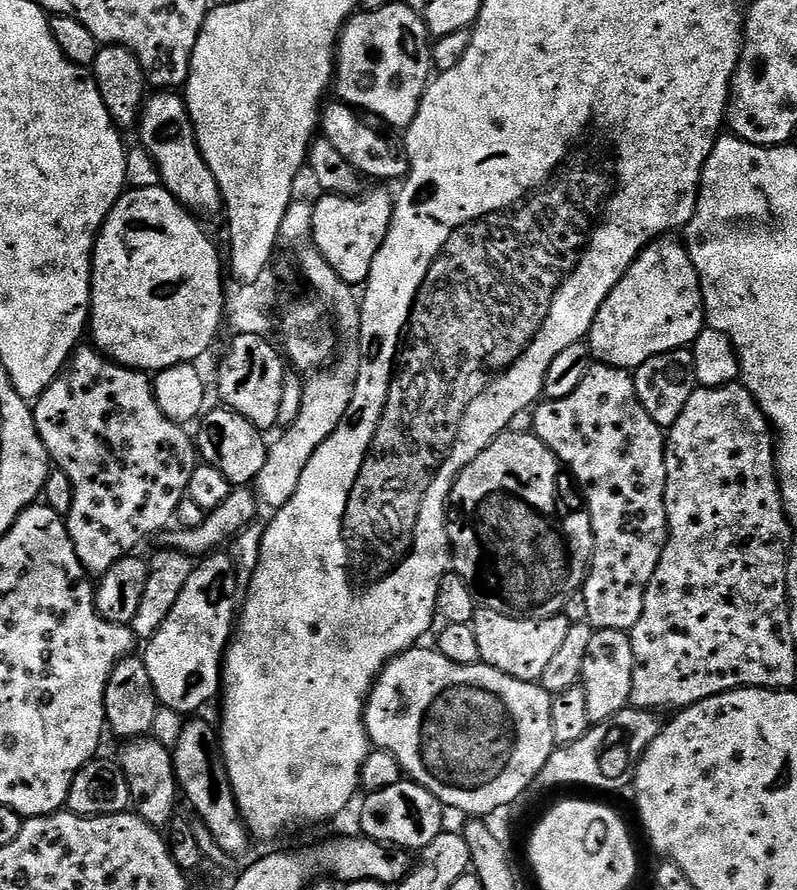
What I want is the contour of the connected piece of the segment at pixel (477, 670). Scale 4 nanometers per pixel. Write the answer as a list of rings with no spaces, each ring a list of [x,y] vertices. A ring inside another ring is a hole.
[[[417,646],[415,648],[410,648],[408,651],[404,652],[400,656],[396,656],[391,660],[390,663],[386,664],[384,668],[380,671],[379,676],[376,678],[376,683],[373,684],[371,692],[368,693],[368,702],[364,706],[364,729],[368,732],[368,739],[379,751],[389,752],[398,763],[402,769],[403,775],[409,780],[414,780],[416,783],[421,784],[426,790],[430,790],[430,794],[434,794],[434,798],[438,798],[440,803],[446,807],[457,807],[458,810],[465,812],[468,818],[485,818],[488,817],[492,811],[498,810],[499,807],[506,805],[515,805],[515,800],[527,790],[528,787],[533,787],[534,781],[537,779],[539,772],[547,764],[547,759],[550,758],[552,751],[557,747],[554,742],[554,726],[550,726],[550,710],[552,709],[552,698],[553,695],[548,693],[544,688],[540,686],[539,683],[530,680],[519,680],[514,678],[510,674],[506,674],[502,670],[497,668],[491,668],[489,664],[483,662],[478,664],[471,664],[470,666],[458,666],[458,662],[450,662],[450,658],[442,658],[442,654],[436,651],[435,647],[428,646]]]

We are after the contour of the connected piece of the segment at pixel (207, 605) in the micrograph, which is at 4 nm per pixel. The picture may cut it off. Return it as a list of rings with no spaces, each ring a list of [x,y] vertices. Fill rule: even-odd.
[[[212,554],[201,559],[198,566],[193,567],[190,578],[186,578],[186,586],[178,594],[174,606],[170,606],[170,614],[166,614],[166,622],[162,622],[159,630],[147,641],[142,659],[146,666],[146,674],[150,674],[152,689],[156,692],[157,701],[163,707],[179,713],[196,714],[203,704],[219,697],[222,692],[222,655],[234,635],[234,625],[238,620],[238,596],[236,600],[236,576],[232,573],[234,560],[228,554]]]

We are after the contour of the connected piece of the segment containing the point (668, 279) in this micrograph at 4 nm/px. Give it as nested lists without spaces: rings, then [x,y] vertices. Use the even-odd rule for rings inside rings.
[[[671,235],[661,236],[652,241],[638,254],[638,258],[626,270],[626,274],[610,290],[606,302],[598,310],[598,314],[589,330],[586,343],[593,361],[609,364],[611,368],[627,368],[635,370],[650,358],[658,354],[666,354],[670,350],[688,348],[698,338],[698,334],[706,326],[704,319],[704,303],[702,290],[698,282],[698,274],[690,262],[687,247],[679,239]]]

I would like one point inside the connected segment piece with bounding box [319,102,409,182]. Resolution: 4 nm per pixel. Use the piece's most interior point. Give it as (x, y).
(372, 153)

